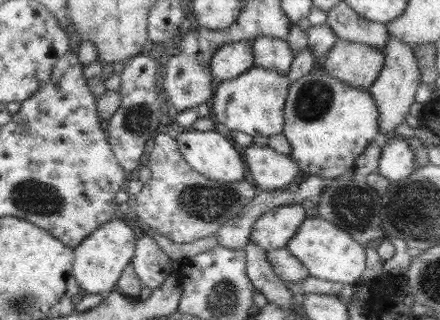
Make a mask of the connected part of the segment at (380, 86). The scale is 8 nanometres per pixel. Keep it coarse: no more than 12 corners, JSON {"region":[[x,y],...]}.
{"region":[[388,34],[385,62],[369,87],[380,133],[404,123],[420,83],[406,42]]}

